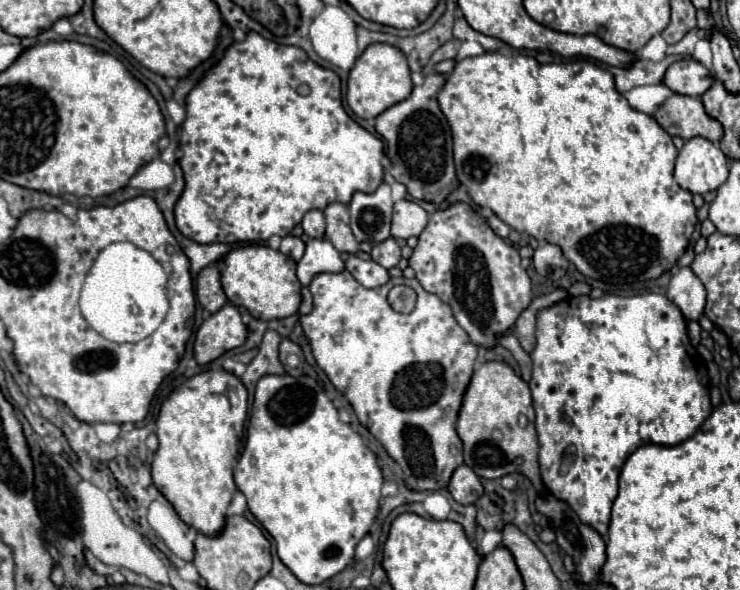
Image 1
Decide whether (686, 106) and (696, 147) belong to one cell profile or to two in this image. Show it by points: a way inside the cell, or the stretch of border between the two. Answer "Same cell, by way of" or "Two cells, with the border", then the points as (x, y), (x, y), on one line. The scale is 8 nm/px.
Two cells, with the border (685, 140), (692, 139), (692, 137), (704, 137), (704, 139), (708, 139), (708, 141), (712, 141), (712, 143), (719, 144)

